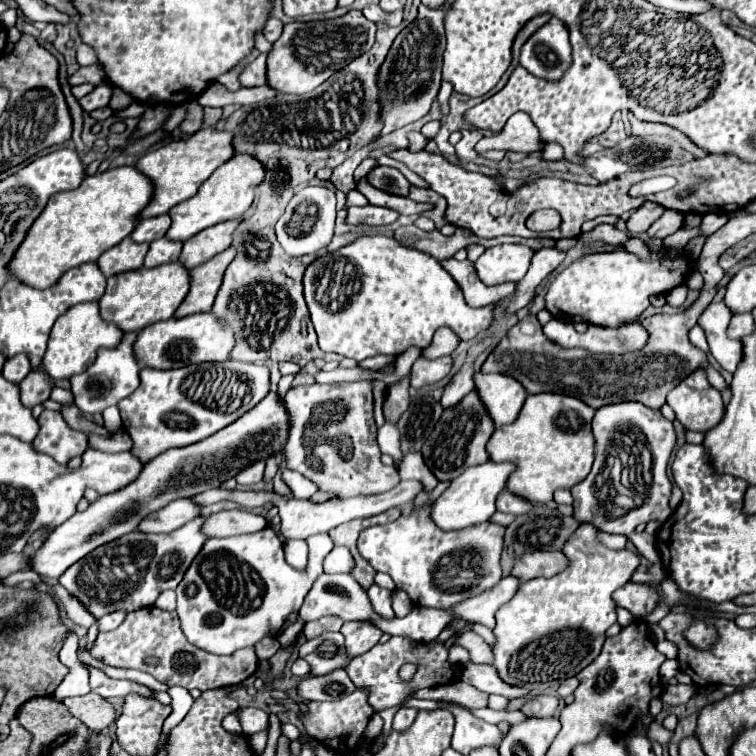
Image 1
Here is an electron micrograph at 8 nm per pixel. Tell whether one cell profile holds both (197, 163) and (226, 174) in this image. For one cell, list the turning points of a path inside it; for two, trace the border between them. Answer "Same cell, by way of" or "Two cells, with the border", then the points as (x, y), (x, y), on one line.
Two cells, with the border (168, 213), (175, 205), (196, 195), (199, 187), (221, 165), (232, 159), (236, 153)

